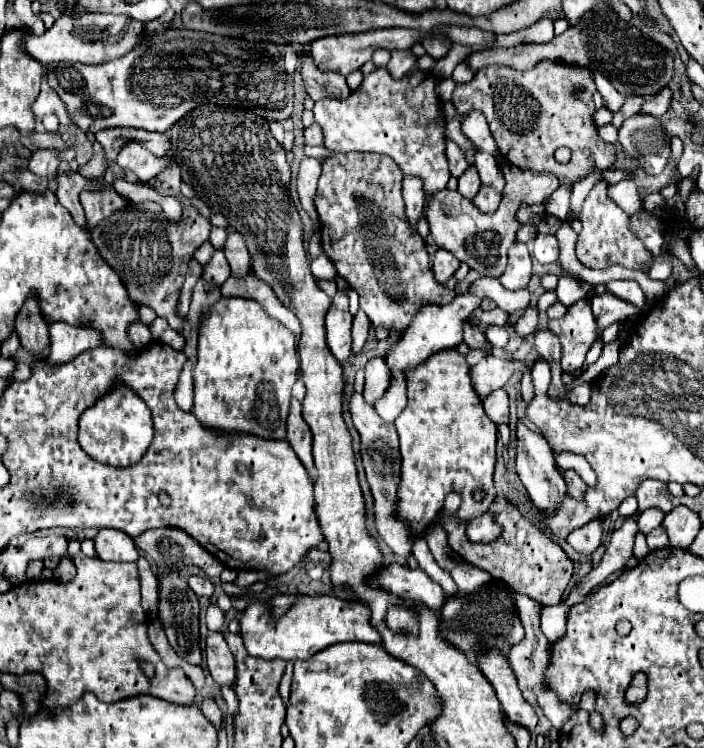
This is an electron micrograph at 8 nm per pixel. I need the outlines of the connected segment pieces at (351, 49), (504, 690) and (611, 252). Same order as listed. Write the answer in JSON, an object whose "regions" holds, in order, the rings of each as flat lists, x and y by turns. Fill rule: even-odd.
{"regions":[[[382,28,374,32,364,34,340,34,340,36,326,36,310,42,310,54,314,58,314,64,318,70,334,70,342,76,348,76,350,72,360,70,366,62,372,60,374,50,386,48,386,50,408,50,414,42,424,38,426,34,420,30,406,30,406,28]],[[488,650,488,654,478,658,478,664,480,664,484,676,494,686,496,696,498,696,498,700,502,704,502,710,504,710,506,718,512,724,522,726,528,732,532,732,534,726,538,724,536,712,522,698,522,692,518,690,518,684,516,684,516,676,510,670,510,664,502,656,502,652,500,650]],[[606,182,596,184,584,200,582,212,578,216,582,222,582,232,578,234,578,242,576,242,576,256,588,268,608,268,612,264,620,264,620,266,638,270,642,264,646,264,652,258,652,254,628,230,628,214,624,214,606,196,606,188,608,188]]]}

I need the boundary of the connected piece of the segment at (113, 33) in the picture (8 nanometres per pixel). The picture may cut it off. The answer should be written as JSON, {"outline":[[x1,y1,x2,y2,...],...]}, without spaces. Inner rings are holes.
{"outline":[[70,14,60,16,50,30,42,36,26,34,24,46,26,54,38,60,42,66,50,62,82,62,82,64,104,64,126,52,130,52,130,38,140,36,142,22,130,20,120,14,84,14,82,18,70,18]]}

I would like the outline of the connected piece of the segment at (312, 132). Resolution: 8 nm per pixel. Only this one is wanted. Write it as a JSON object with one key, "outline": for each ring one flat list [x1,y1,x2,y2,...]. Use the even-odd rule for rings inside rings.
{"outline":[[316,122,304,130,304,136,306,136,306,144,310,144,310,146,322,144,322,128]]}

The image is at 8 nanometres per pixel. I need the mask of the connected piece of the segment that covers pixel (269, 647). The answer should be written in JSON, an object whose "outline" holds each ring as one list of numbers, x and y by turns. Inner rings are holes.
{"outline":[[308,596,298,600,286,616,270,622,266,600,252,598,246,612,240,618,242,640,252,656,264,660,308,660,316,652,338,642,368,642,382,644,382,636,370,624,370,608,360,602,340,600,336,596]]}

